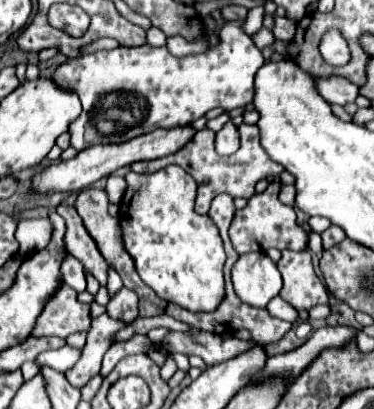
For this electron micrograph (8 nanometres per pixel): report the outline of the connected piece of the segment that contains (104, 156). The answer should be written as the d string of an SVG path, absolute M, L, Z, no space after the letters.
M180 125L180 127L172 127L172 129L158 129L158 131L150 131L144 135L138 135L126 143L114 143L114 145L94 145L88 147L84 151L80 151L72 161L60 161L60 163L52 163L48 165L44 171L40 171L34 179L32 179L32 189L36 195L44 195L50 191L78 191L78 189L86 189L90 185L94 185L98 179L108 177L110 173L114 173L116 169L124 167L124 165L132 165L136 161L152 161L152 159L160 159L166 155L172 155L176 151L180 151L192 137L194 137L196 129L192 125Z

